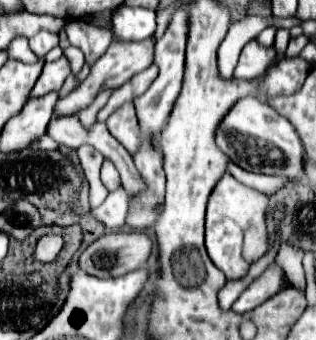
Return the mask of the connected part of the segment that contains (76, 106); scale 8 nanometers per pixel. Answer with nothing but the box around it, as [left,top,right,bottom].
[55,37,155,115]

